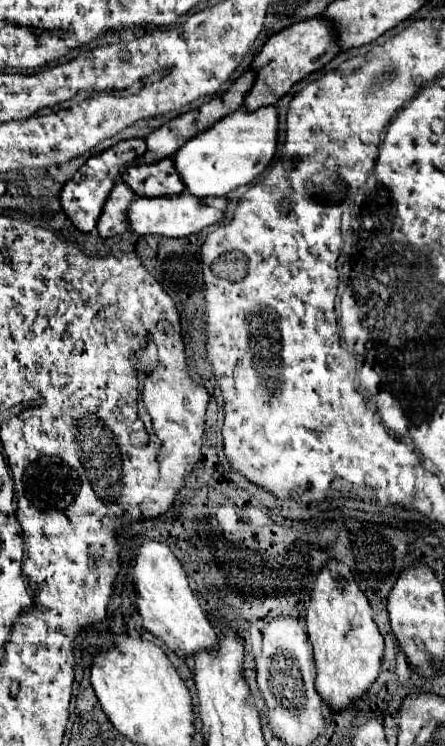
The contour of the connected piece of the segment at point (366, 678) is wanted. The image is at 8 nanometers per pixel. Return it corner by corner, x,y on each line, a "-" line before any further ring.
328,560
328,564
318,572
306,608
306,628
314,646
318,694
334,710
350,706
378,678
384,640
372,618
372,606
358,588
346,562

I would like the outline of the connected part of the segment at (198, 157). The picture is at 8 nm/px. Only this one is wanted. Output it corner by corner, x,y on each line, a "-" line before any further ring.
274,104
248,112
240,106
238,112
228,114
210,130
190,138
174,158
176,170
182,176
186,192
194,196
224,196
238,186
250,184
274,158
278,140
278,110

